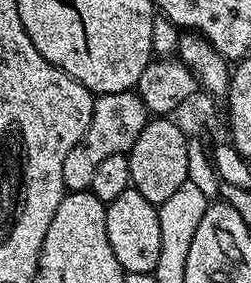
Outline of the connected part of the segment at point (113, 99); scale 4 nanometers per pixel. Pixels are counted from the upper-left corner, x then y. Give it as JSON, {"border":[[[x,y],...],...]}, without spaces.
{"border":[[[136,90],[96,96],[93,100],[91,125],[87,125],[87,133],[83,133],[79,145],[75,145],[63,161],[63,181],[66,192],[89,190],[91,181],[95,178],[95,168],[106,157],[128,153],[135,145],[139,133],[143,133],[150,118],[151,114]]]}

